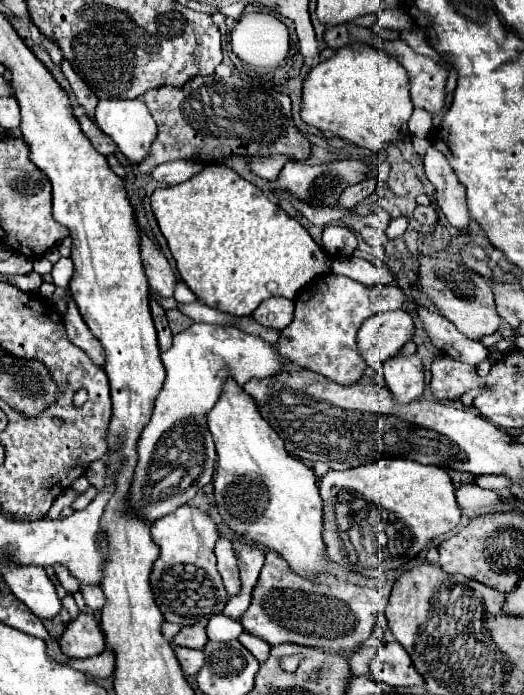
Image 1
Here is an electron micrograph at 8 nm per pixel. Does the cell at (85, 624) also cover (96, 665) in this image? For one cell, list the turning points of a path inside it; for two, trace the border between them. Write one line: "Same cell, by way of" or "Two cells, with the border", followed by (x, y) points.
Two cells, with the border (68, 657), (77, 659), (91, 658), (92, 656), (98, 656), (98, 654), (102, 654), (102, 652), (104, 652), (105, 649), (107, 649)

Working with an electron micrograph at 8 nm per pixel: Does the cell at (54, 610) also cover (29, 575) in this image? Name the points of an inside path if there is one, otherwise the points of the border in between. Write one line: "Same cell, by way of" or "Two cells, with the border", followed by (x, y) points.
Same cell, by way of (43, 585)

